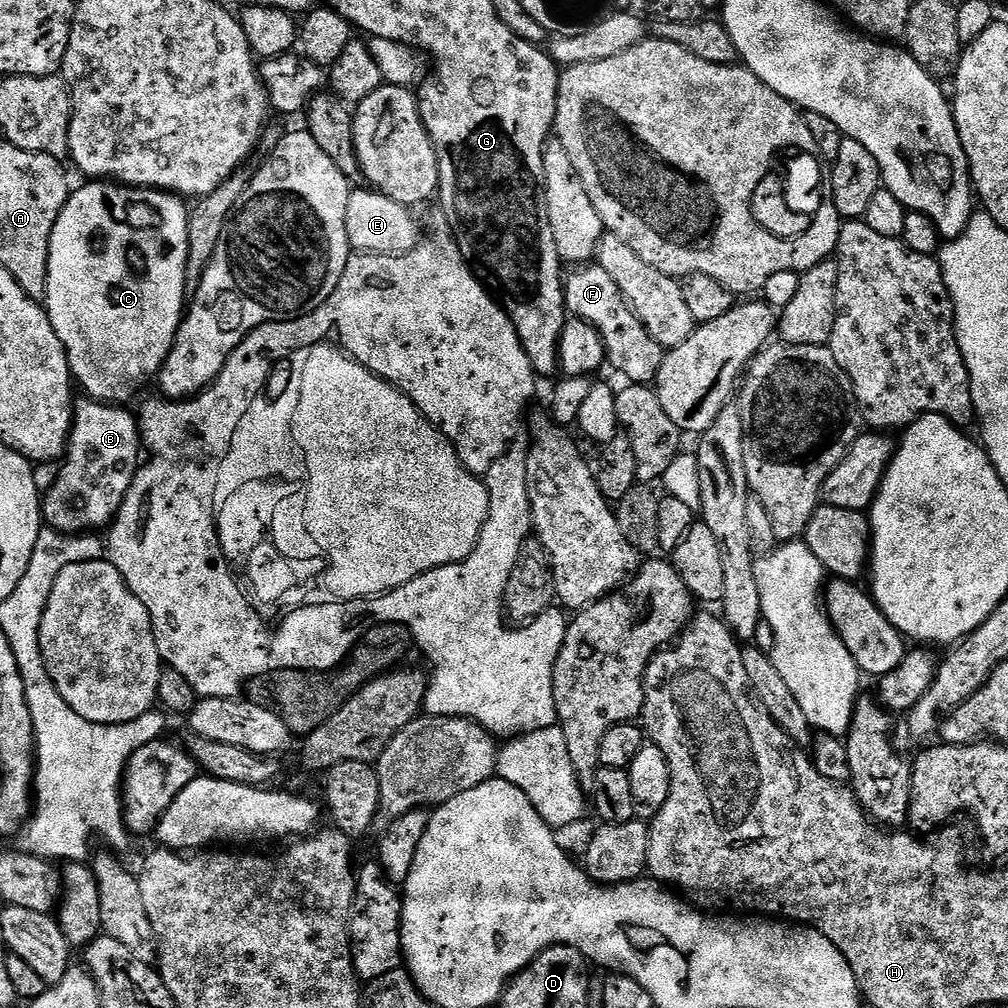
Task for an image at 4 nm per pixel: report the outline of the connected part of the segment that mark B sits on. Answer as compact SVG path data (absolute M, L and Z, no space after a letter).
M80 398L73 403L72 406L72 433L68 435L68 450L62 457L60 464L60 473L58 474L58 482L54 482L54 486L48 491L42 500L42 520L47 527L54 529L56 532L67 532L69 534L88 534L93 530L107 529L112 521L116 519L118 510L122 506L122 502L126 498L126 494L130 490L130 486L134 482L136 472L142 463L142 441L140 438L140 425L137 417L127 412L127 407L117 406L114 404L102 404L99 400L91 398Z

